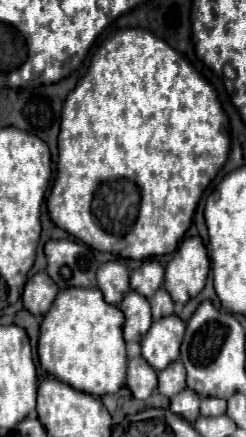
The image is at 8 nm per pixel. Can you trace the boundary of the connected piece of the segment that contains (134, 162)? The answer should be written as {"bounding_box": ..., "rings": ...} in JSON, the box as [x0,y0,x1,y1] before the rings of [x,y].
{"bounding_box":[46,29,228,259],"rings":[[[122,29],[114,33],[92,57],[92,65],[88,69],[88,75],[74,87],[74,91],[68,93],[62,109],[60,119],[60,135],[58,135],[58,160],[56,181],[52,185],[52,191],[46,199],[46,207],[50,213],[50,219],[76,237],[78,241],[102,251],[102,253],[112,253],[120,255],[124,259],[152,259],[158,255],[172,253],[182,239],[182,235],[190,229],[192,217],[196,211],[196,205],[204,193],[204,189],[210,185],[210,181],[216,177],[216,173],[222,169],[228,157],[228,117],[222,111],[218,97],[212,89],[212,85],[196,73],[196,69],[176,51],[172,49],[166,41],[158,39],[150,31],[144,29]]]}

